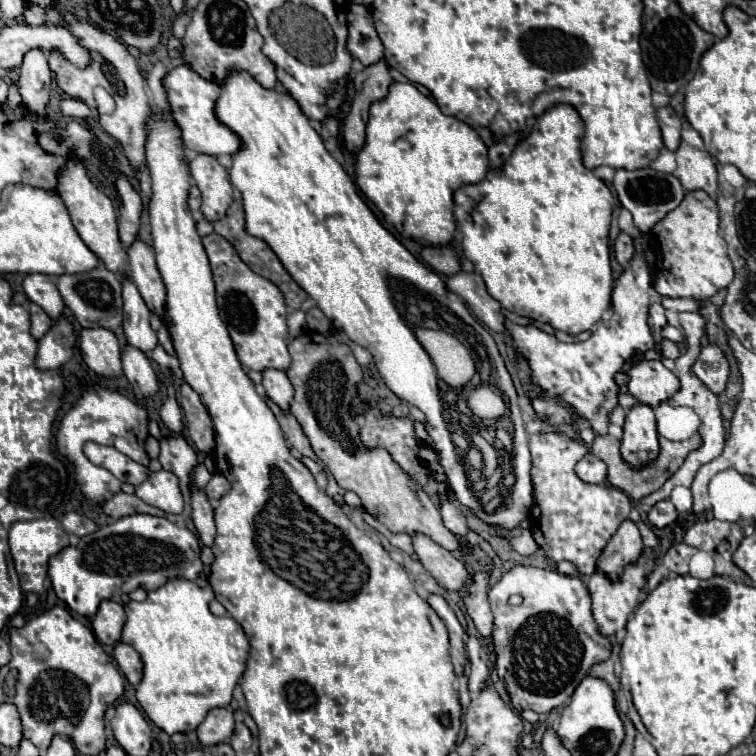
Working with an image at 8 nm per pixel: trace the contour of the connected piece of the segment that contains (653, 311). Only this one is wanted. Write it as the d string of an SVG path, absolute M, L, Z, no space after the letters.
M651 304L649 308L649 326L653 332L661 330L663 326L667 324L667 318L665 318L665 308L661 304Z

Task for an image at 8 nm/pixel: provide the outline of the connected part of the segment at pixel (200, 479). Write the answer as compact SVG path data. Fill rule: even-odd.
M199 464L199 466L195 468L195 472L193 472L193 482L197 484L197 488L199 488L199 490L203 490L203 488L205 488L205 484L209 482L209 478L211 478L211 474L207 472L207 468L205 468L203 464Z

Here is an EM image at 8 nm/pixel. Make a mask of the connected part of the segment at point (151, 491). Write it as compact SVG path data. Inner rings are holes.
M153 472L147 482L137 486L137 496L151 506L161 508L169 514L183 512L183 494L179 490L179 480L173 472Z

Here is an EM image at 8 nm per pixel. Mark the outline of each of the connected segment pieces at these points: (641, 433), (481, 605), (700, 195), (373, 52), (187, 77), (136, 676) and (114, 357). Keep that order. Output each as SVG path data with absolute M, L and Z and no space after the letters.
M637 404L629 410L623 426L621 456L631 468L641 468L659 456L653 408Z
M475 574L471 578L471 586L469 586L469 594L465 596L465 606L467 606L467 614L473 618L477 630L489 638L491 630L493 630L493 616L489 610L489 600L487 600L487 584L489 584L489 574Z
M703 190L685 192L683 204L671 210L649 232L649 244L655 252L657 280L655 290L671 298L695 298L707 302L733 280L733 265L727 256L727 244L719 234L717 202Z
M353 4L347 14L347 26L349 26L347 48L357 60L369 66L383 58L383 44L375 32L371 10L367 6Z
M187 64L175 66L167 72L163 78L163 86L167 90L167 100L169 100L169 114L175 120L175 124L181 128L181 138L183 144L195 152L219 156L219 154L235 154L239 148L239 138L225 128L217 118L215 118L215 102L219 98L221 88L217 84L211 84L211 80L203 80L193 68L187 68Z
M119 642L119 644L115 644L113 658L115 658L115 662L117 662L119 670L125 674L125 678L127 678L133 686L135 686L135 684L139 684L143 666L141 666L141 658L139 658L137 650L135 650L135 648L131 648L129 644Z
M81 328L79 348L85 364L107 378L121 374L121 346L113 332L107 328Z

